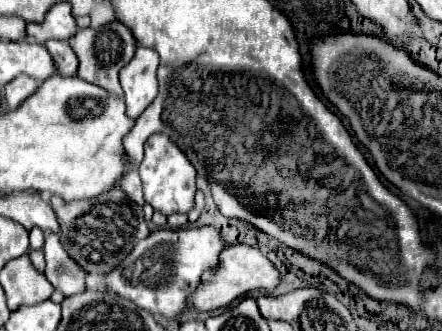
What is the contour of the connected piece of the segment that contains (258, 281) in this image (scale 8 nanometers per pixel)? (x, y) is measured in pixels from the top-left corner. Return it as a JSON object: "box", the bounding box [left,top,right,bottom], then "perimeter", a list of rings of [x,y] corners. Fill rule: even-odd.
{"box":[190,244,280,312],"perimeter":[[[246,244],[226,246],[226,250],[222,250],[218,270],[208,272],[206,276],[202,276],[202,286],[198,288],[198,294],[194,294],[194,298],[190,298],[190,306],[196,306],[196,310],[212,312],[212,310],[230,306],[232,300],[246,294],[248,290],[272,292],[278,284],[280,284],[278,268],[258,248],[246,246]]]}

